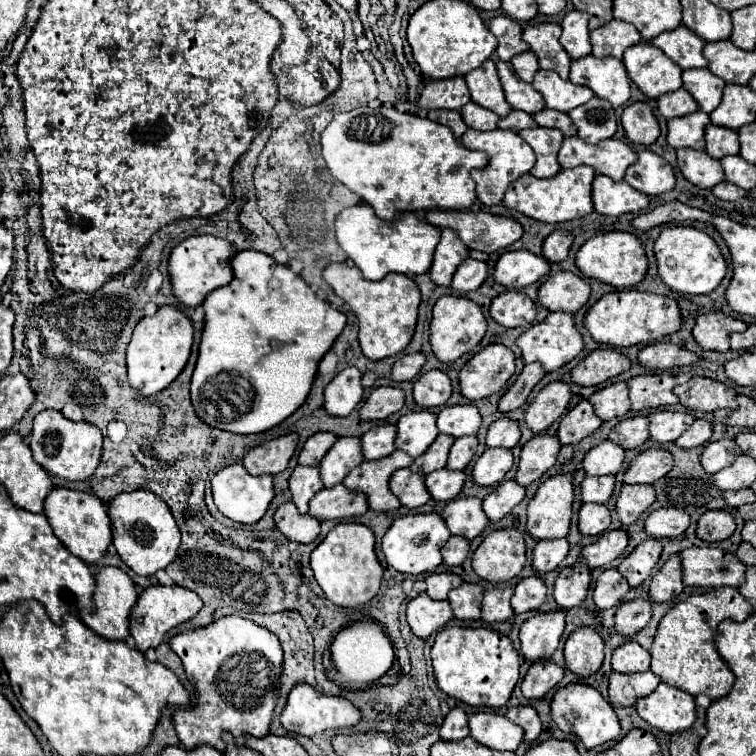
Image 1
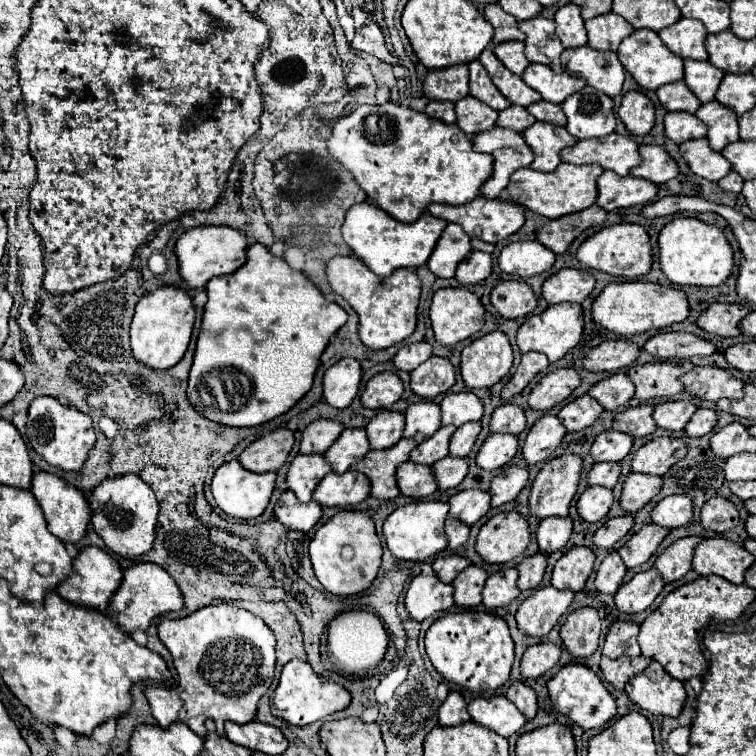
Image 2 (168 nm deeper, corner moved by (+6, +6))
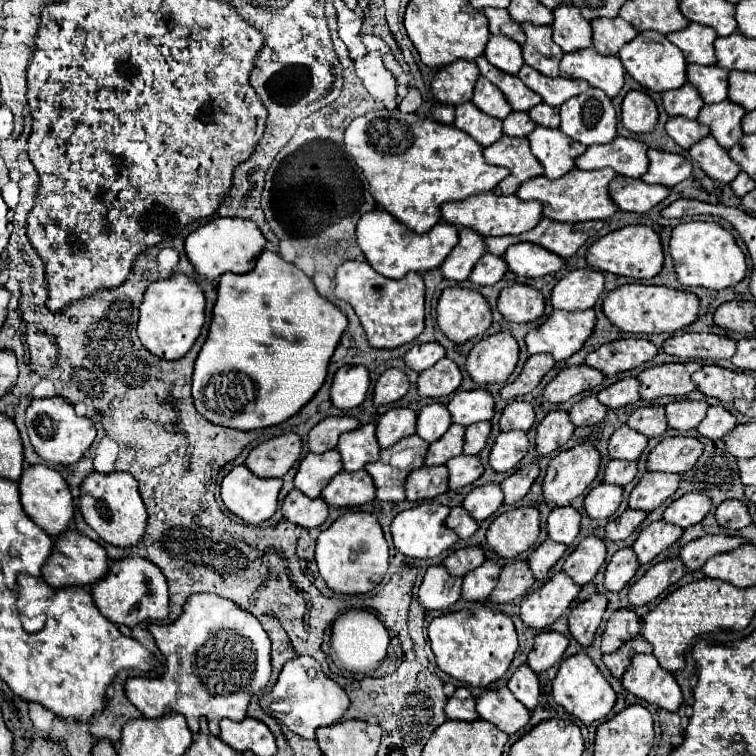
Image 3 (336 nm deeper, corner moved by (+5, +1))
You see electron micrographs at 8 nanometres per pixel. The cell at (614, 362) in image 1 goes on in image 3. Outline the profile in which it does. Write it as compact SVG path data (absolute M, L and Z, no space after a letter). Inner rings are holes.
M619 339L607 345L601 345L587 355L585 363L599 369L603 375L617 375L643 363L649 363L657 355L657 347L647 339Z

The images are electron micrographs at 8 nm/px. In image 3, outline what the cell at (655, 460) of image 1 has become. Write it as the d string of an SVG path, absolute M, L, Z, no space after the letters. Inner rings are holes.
M671 437L663 439L647 455L647 471L681 473L693 467L703 453L703 443L693 437Z

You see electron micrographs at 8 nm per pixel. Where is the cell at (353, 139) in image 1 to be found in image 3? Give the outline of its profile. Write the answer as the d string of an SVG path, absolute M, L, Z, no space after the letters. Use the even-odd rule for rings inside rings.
M387 109L353 119L345 129L345 147L361 167L377 205L415 233L425 233L439 221L443 203L493 191L509 175L509 169L485 163L483 147L465 131Z

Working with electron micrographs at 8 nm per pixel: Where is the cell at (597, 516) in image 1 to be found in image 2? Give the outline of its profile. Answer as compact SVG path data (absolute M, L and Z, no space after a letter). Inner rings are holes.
M588 486L580 500L578 500L578 512L586 522L598 522L602 520L610 506L612 506L612 490L604 488L604 486Z

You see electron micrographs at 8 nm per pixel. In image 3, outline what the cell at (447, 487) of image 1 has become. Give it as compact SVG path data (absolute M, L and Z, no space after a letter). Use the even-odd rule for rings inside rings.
M467 455L453 457L447 463L447 469L449 469L449 487L453 491L473 483L483 473L483 465L481 465L479 457L467 457Z

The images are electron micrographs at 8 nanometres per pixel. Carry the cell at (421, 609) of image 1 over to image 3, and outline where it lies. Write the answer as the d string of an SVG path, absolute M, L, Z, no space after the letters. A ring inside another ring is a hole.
M441 565L429 567L417 593L419 605L427 611L447 609L455 605L461 597L461 581L461 577L451 577Z

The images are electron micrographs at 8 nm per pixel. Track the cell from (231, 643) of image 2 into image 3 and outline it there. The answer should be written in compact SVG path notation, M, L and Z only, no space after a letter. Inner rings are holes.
M191 595L183 607L183 613L177 621L169 625L149 625L151 635L155 637L155 643L159 651L165 655L167 671L159 679L129 679L125 685L125 693L133 705L151 719L169 715L169 713L181 713L187 719L187 727L191 733L199 731L199 717L205 717L209 721L209 731L213 735L219 735L219 721L231 719L231 721L243 721L247 717L247 705L255 693L261 693L261 689L271 679L271 641L261 623L247 611L243 611L239 605L235 605L229 599L223 599L219 595Z

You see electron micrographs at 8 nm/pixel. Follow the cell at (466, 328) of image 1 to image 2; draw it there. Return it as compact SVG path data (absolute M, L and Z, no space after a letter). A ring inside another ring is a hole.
M442 288L430 306L434 336L444 346L454 346L484 326L484 306L466 288Z

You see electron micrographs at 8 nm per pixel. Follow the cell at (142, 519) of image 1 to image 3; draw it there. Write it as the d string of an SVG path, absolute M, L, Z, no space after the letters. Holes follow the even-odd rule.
M93 471L81 485L81 513L87 521L87 525L107 543L129 549L137 543L141 543L141 537L145 535L147 525L147 509L143 503L143 497L139 493L137 479L131 473L107 473L101 475Z

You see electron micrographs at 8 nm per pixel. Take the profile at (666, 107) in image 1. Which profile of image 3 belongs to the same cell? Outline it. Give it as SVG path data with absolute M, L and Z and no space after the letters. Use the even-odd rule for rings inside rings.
M685 83L679 89L663 93L663 107L667 115L681 115L687 119L697 119L697 113L703 107L703 99L695 87Z

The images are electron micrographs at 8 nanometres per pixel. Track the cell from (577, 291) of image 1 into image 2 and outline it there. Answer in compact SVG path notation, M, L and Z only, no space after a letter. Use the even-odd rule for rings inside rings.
M562 268L544 282L542 296L546 298L548 304L582 302L594 290L594 284L596 280L590 272L576 268Z

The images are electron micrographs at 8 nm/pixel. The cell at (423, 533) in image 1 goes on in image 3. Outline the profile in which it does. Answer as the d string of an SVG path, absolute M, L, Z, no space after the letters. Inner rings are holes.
M433 501L421 503L413 509L399 513L391 523L391 535L393 535L395 549L399 553L403 553L407 557L415 557L415 559L439 557L443 551L447 551L449 547L453 547L457 543L457 535L445 527L447 515L449 515L449 507L433 503Z

